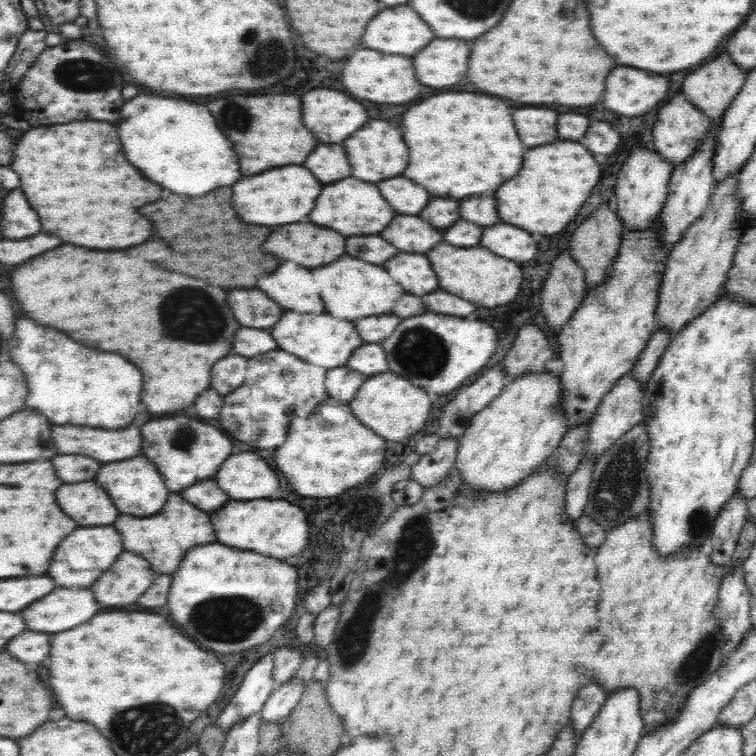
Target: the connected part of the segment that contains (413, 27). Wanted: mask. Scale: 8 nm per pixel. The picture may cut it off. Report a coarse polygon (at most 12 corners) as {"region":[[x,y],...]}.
{"region":[[410,6],[378,12],[366,48],[414,56],[432,30]]}

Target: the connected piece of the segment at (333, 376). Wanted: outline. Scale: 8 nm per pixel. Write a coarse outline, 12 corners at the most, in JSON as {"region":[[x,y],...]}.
{"region":[[346,365],[325,370],[328,397],[347,403],[368,376]]}

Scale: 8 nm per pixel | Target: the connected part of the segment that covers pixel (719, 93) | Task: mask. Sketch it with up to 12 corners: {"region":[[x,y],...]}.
{"region":[[726,50],[682,80],[711,120],[723,116],[748,69]]}

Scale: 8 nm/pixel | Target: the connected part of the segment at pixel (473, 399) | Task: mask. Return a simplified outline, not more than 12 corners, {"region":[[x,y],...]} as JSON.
{"region":[[497,363],[446,404],[440,437],[460,438],[511,379]]}

